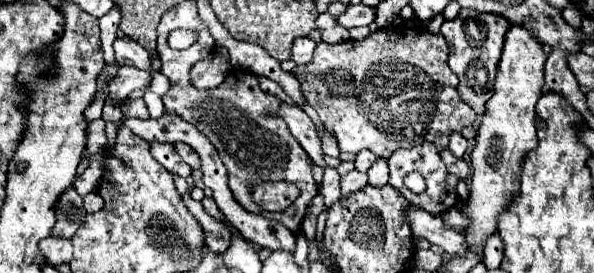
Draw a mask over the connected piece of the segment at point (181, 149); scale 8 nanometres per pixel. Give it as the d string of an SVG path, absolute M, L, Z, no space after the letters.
M175 143L175 149L177 149L177 153L181 155L181 159L185 161L185 163L189 163L191 165L191 169L199 169L201 167L201 161L199 161L199 155L189 147L189 145L183 145L183 143Z

